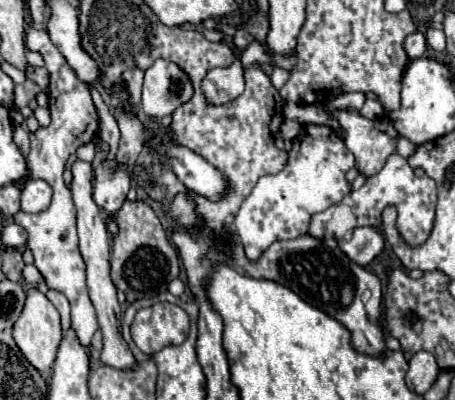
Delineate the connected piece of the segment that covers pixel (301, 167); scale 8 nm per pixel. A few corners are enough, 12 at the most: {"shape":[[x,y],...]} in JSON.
{"shape":[[304,125],[234,215],[250,261],[352,191],[354,155]]}

